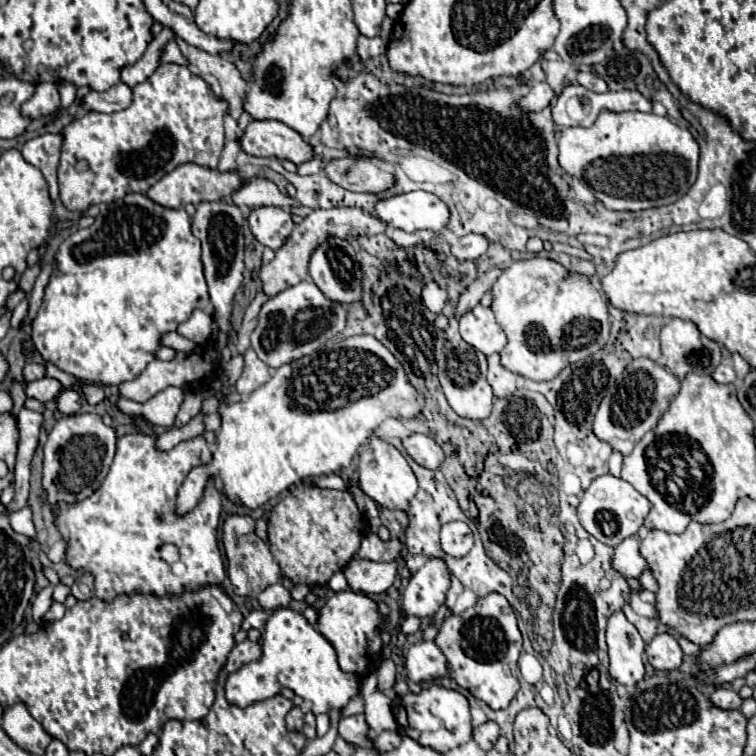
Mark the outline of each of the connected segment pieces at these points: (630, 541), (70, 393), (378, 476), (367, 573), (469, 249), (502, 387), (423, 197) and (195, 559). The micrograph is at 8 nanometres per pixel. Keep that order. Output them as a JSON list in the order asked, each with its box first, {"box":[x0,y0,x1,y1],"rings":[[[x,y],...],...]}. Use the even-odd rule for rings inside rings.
[{"box":[612,537,648,579],"rings":[[[628,537],[616,547],[612,565],[624,577],[636,577],[638,579],[640,573],[648,567],[646,561],[642,561],[642,555],[638,553],[638,545],[640,545],[640,541],[636,537]]]},{"box":[56,389,78,415],"rings":[[[62,389],[56,397],[56,409],[62,415],[74,415],[76,413],[76,395],[78,395],[78,391],[74,391],[74,389]]]},{"box":[358,441,418,511],"rings":[[[378,441],[380,447],[376,447],[370,455],[360,455],[360,471],[358,471],[358,483],[360,489],[378,505],[386,507],[386,509],[400,509],[400,511],[408,511],[408,503],[410,499],[416,495],[418,491],[418,483],[416,477],[410,469],[410,465],[406,463],[406,459],[400,455],[400,451],[396,447],[392,447],[390,443],[382,443]]]},{"box":[344,557,398,595],"rings":[[[352,557],[344,567],[344,575],[352,591],[360,591],[366,595],[384,593],[396,579],[398,561],[392,563],[374,563],[368,559]]]},{"box":[450,235,488,261],"rings":[[[464,235],[464,237],[458,237],[456,241],[452,241],[450,245],[450,253],[460,259],[460,261],[472,261],[472,259],[478,259],[480,255],[484,255],[488,249],[488,239],[482,237],[482,235]]]},{"box":[488,355,518,397],"rings":[[[498,355],[488,357],[488,383],[494,391],[494,397],[510,397],[518,389],[518,375],[502,369]]]},{"box":[370,191,450,233],"rings":[[[410,191],[388,199],[378,199],[370,215],[394,229],[430,229],[436,233],[446,229],[450,217],[448,207],[436,195],[426,191]]]},{"box":[54,433,226,601],"rings":[[[126,433],[116,441],[116,455],[110,465],[106,479],[100,487],[84,501],[76,503],[56,503],[54,509],[54,525],[66,541],[66,563],[76,571],[92,573],[94,577],[94,597],[100,601],[112,601],[116,595],[182,595],[186,591],[196,591],[198,587],[220,585],[226,577],[222,555],[218,549],[216,529],[220,523],[222,511],[222,493],[216,489],[214,479],[210,479],[204,487],[204,495],[200,503],[186,515],[176,513],[176,497],[186,475],[200,465],[212,461],[212,453],[202,435],[178,443],[170,451],[160,451],[156,447],[156,435],[144,433]],[[172,543],[180,551],[180,561],[186,565],[184,575],[174,575],[172,567],[160,559],[160,547]]]}]

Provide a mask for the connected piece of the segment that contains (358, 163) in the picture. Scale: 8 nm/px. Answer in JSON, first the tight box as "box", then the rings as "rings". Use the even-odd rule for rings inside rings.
{"box":[324,157,394,193],"rings":[[[336,157],[324,161],[324,173],[348,191],[378,193],[394,183],[392,165],[370,157]]]}

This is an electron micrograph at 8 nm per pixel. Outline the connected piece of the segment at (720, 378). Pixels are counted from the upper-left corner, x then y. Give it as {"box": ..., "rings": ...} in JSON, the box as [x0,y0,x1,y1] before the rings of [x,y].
{"box":[712,363,736,383],"rings":[[[722,363],[722,365],[718,365],[718,369],[712,373],[712,377],[718,381],[718,383],[736,383],[736,373],[734,373],[734,369],[732,369],[732,365],[728,365],[728,363]]]}

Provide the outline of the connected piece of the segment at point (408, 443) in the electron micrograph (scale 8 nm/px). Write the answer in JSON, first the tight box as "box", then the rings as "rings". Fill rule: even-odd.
{"box":[402,433,442,469],"rings":[[[414,433],[406,439],[402,439],[402,445],[406,453],[422,467],[426,469],[438,469],[442,465],[442,449],[436,445],[432,437]]]}

